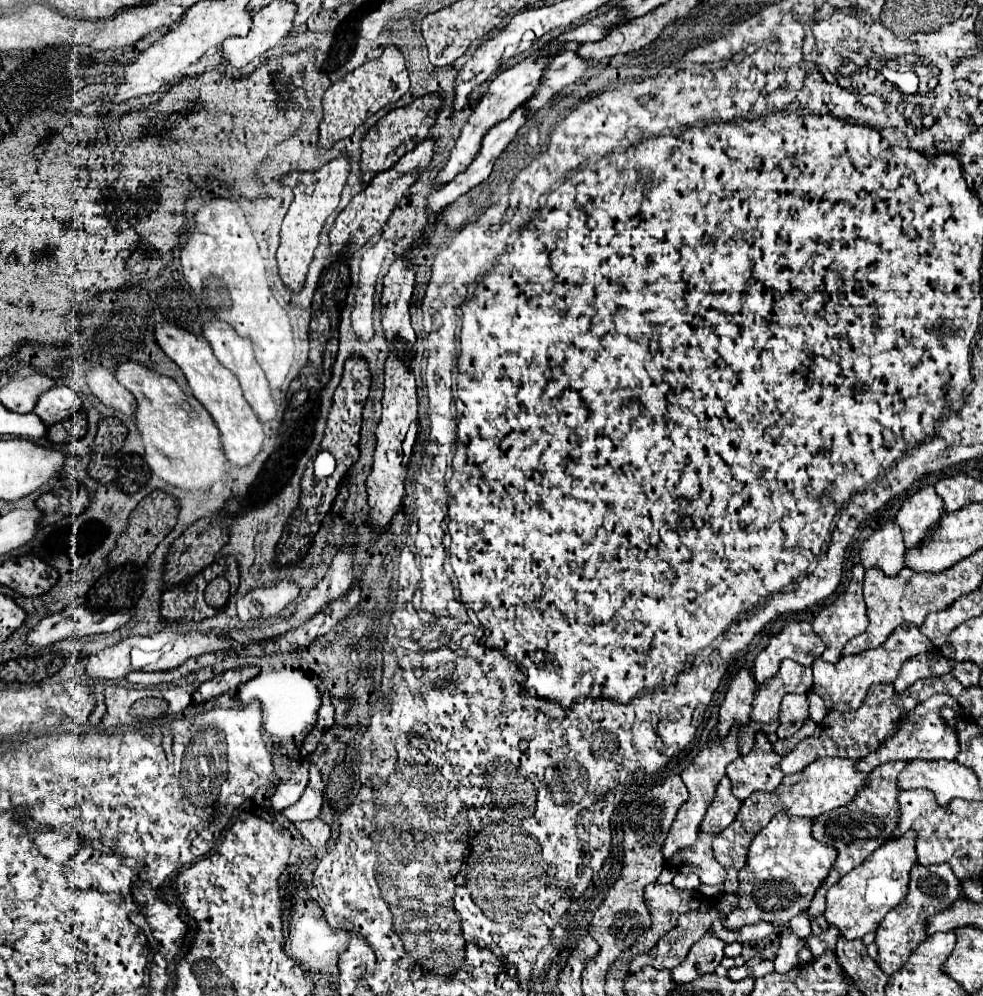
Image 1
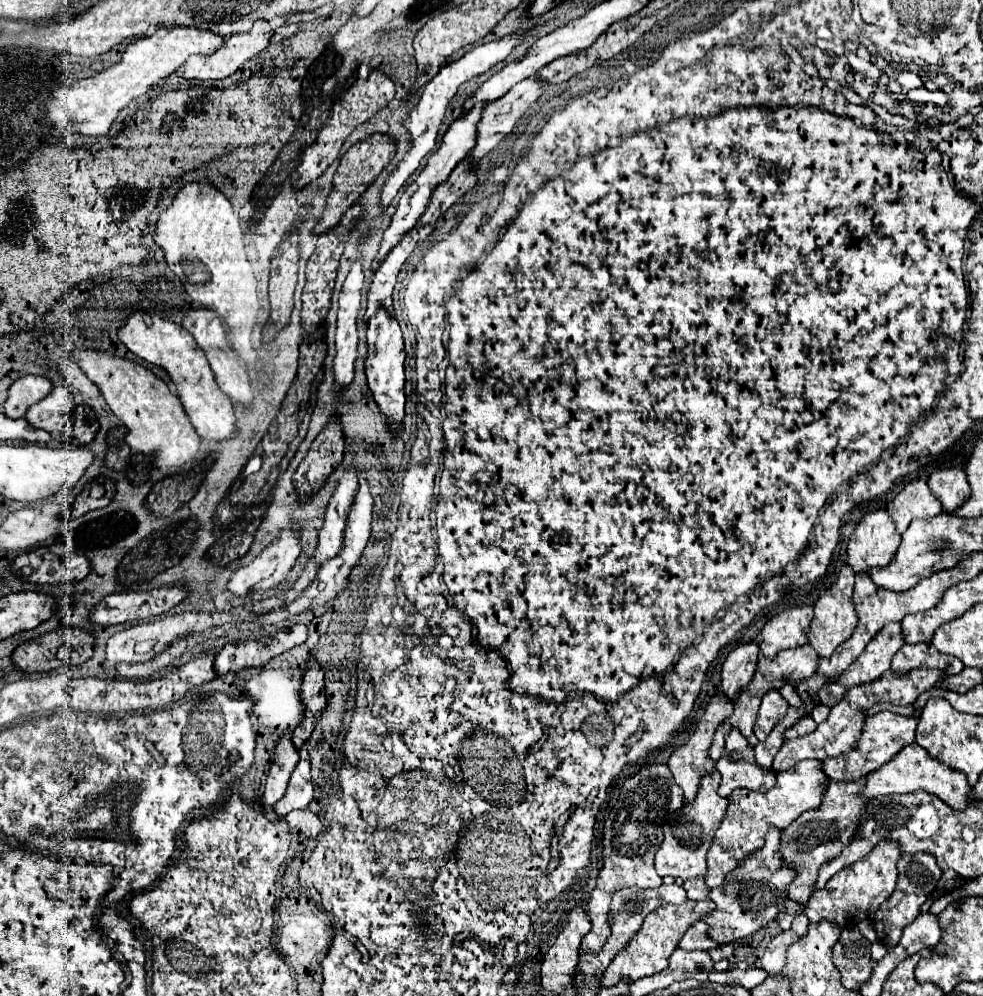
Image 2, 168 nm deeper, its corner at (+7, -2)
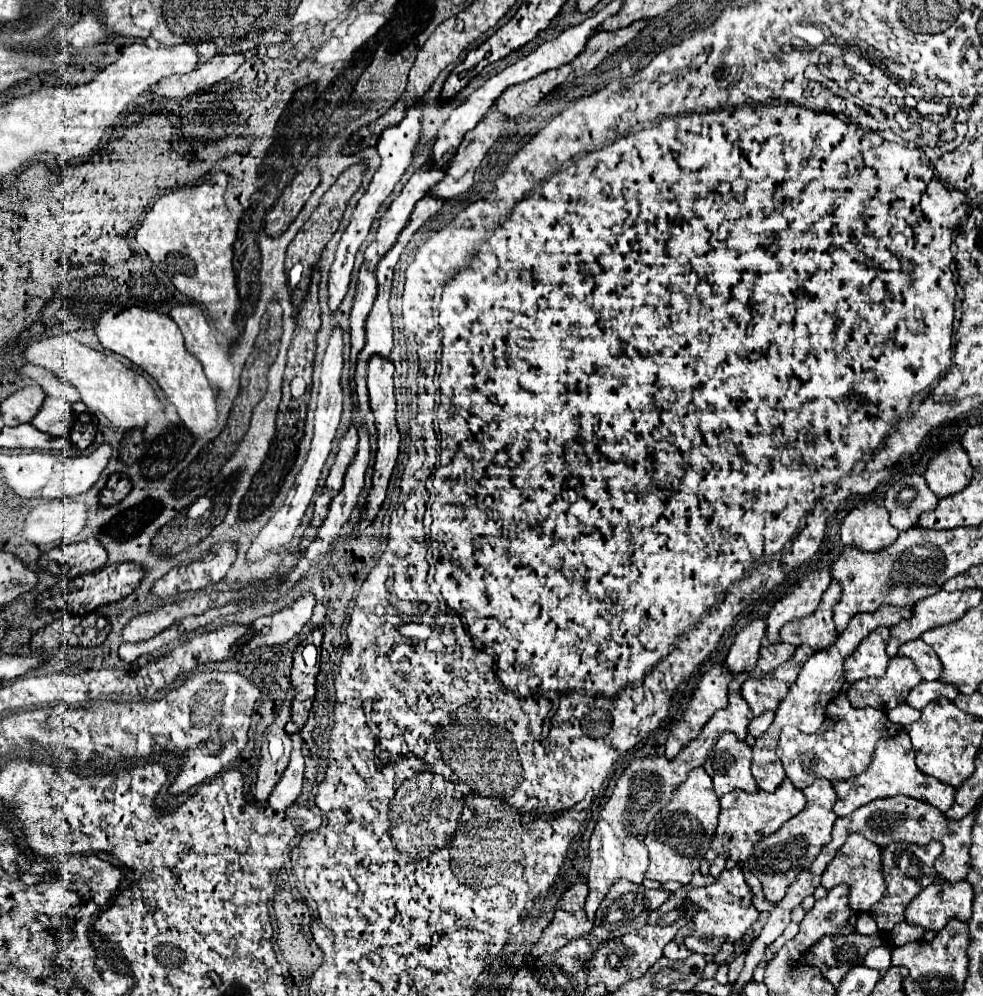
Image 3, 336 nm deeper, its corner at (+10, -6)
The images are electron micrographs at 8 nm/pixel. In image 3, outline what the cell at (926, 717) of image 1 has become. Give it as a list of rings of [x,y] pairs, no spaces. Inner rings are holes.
[[[845,695],[835,697],[833,703],[827,705],[827,717],[837,719],[837,725],[829,731],[817,731],[813,735],[801,733],[795,727],[785,727],[781,731],[781,741],[777,747],[777,755],[785,767],[787,777],[797,785],[799,789],[809,787],[815,777],[831,779],[831,781],[845,781],[857,777],[865,767],[869,767],[875,745],[879,739],[887,741],[893,735],[899,735],[905,731],[905,727],[891,723],[881,711],[873,707],[863,707],[863,709],[853,709]]]

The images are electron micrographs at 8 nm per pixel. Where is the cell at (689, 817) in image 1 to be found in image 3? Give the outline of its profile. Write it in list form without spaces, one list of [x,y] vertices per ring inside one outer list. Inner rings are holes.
[[[721,665],[711,667],[703,675],[703,679],[699,681],[695,689],[695,695],[691,699],[687,713],[681,717],[677,727],[673,727],[673,731],[667,737],[665,757],[669,761],[675,759],[693,739],[699,737],[701,729],[707,725],[707,721],[713,717],[717,709],[725,709],[729,705],[727,687],[731,679],[733,675]]]

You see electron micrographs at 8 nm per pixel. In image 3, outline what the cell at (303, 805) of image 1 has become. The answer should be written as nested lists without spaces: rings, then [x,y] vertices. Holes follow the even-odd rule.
[[[291,735],[293,739],[293,753],[291,753],[291,761],[289,767],[285,769],[281,781],[277,783],[273,795],[269,797],[269,805],[273,811],[285,811],[287,807],[291,807],[303,789],[303,755],[301,755],[301,737],[299,735]]]

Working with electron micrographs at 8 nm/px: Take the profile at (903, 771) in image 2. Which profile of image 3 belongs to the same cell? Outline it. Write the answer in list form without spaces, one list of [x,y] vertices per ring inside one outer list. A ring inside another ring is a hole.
[[[907,733],[889,739],[889,743],[881,743],[881,747],[877,747],[877,751],[873,753],[873,763],[861,775],[857,775],[857,779],[847,779],[845,783],[833,781],[833,785],[837,791],[837,803],[833,805],[833,811],[837,815],[849,815],[873,799],[885,799],[893,795],[909,795],[945,813],[953,805],[953,799],[955,799],[955,789],[951,785],[941,783],[917,769],[915,751],[909,743]]]

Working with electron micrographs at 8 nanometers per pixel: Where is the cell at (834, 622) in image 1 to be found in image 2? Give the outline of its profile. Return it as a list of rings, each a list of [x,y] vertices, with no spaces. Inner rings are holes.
[[[844,565],[838,573],[838,579],[816,601],[816,607],[814,607],[816,615],[814,615],[810,629],[808,629],[808,643],[814,647],[814,651],[820,657],[832,655],[836,651],[836,647],[840,643],[844,643],[844,639],[848,639],[848,635],[852,635],[852,631],[856,627],[852,589],[854,589],[854,571],[850,565]]]

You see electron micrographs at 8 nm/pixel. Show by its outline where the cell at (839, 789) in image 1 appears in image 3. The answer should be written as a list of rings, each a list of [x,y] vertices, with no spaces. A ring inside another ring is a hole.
[[[789,777],[783,779],[783,783],[773,791],[757,791],[757,793],[745,793],[745,791],[731,791],[729,795],[723,795],[721,799],[721,815],[719,825],[715,829],[715,837],[711,841],[711,849],[707,851],[705,859],[701,861],[701,873],[709,875],[709,867],[719,855],[729,855],[733,861],[747,861],[755,853],[755,845],[769,835],[773,835],[785,821],[795,817],[805,809],[805,795],[801,789],[797,789]]]

